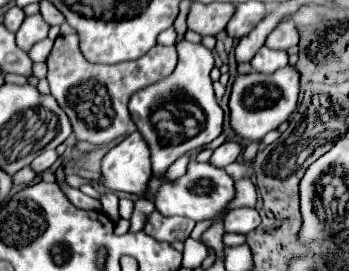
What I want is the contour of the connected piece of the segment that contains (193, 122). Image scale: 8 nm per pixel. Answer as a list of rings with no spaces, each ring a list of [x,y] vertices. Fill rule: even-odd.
[[[182,39],[176,49],[178,65],[172,75],[136,91],[128,103],[136,129],[150,145],[156,175],[164,175],[166,169],[186,151],[214,141],[222,133],[224,121],[224,113],[216,103],[210,79],[210,71],[214,67],[212,51],[202,43],[190,43],[186,39]]]

